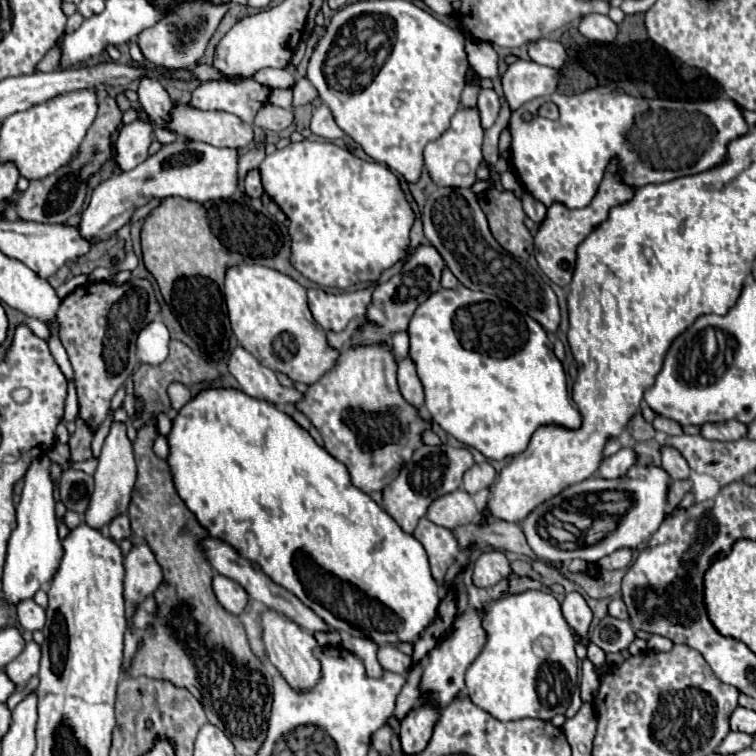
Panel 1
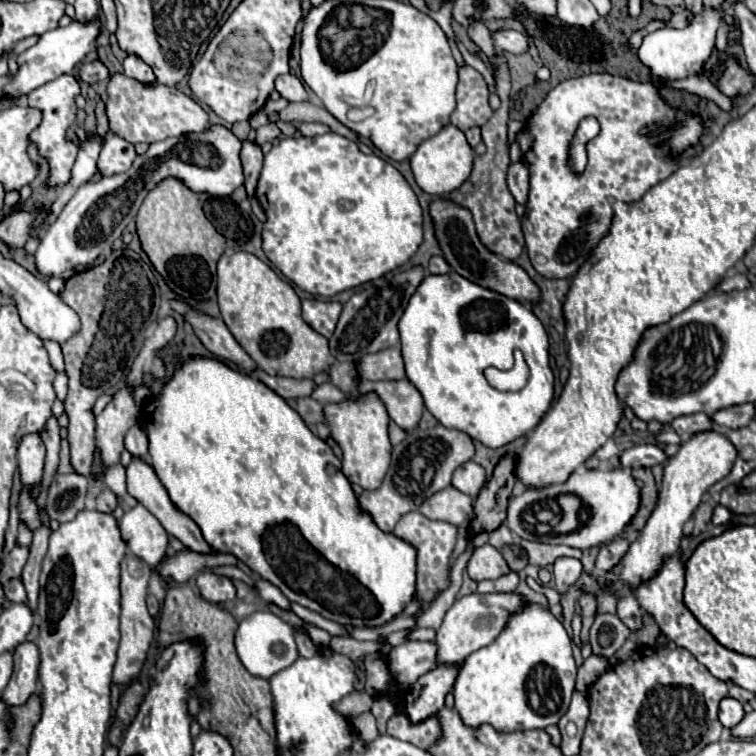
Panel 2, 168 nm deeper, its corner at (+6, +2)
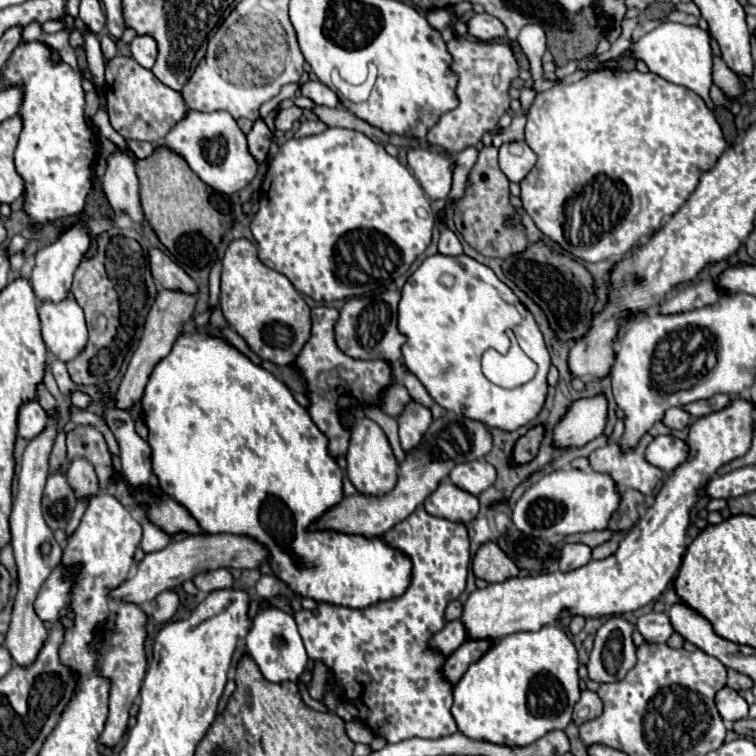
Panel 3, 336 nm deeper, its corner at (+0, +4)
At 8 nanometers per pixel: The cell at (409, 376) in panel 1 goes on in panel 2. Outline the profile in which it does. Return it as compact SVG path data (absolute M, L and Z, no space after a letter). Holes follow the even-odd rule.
M407 378L375 382L373 390L385 402L391 420L395 420L401 428L413 430L419 424L423 412L423 398Z

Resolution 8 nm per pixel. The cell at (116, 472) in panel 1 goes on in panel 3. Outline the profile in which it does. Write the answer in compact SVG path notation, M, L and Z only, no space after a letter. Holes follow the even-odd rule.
M163 288L157 292L155 304L151 306L151 312L147 314L147 320L145 320L141 342L139 342L139 346L137 346L131 362L129 362L129 368L127 368L127 372L123 376L123 382L121 382L121 386L119 386L117 394L115 394L119 408L127 408L129 410L133 406L133 402L141 400L151 370L155 368L155 364L161 358L165 358L171 352L173 342L181 334L183 324L191 318L191 314L195 310L195 304L197 304L197 294L185 294L185 292L163 290Z

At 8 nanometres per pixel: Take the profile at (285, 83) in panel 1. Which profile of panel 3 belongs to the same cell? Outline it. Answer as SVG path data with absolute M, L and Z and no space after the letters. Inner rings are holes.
M315 80L315 82L307 82L301 86L301 94L303 96L309 96L315 104L319 106L327 106L327 108L335 108L341 104L337 92L331 92L331 88L327 88L323 82Z

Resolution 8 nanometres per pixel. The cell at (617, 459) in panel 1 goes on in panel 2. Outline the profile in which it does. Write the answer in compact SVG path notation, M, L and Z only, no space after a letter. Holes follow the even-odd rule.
M637 444L633 448L623 450L619 458L621 458L623 468L651 468L655 464L665 462L663 450L655 444Z

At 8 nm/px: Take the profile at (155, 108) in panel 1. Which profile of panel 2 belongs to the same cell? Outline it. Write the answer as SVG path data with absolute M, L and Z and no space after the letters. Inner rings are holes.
M127 56L123 60L123 70L125 70L125 76L129 76L129 78L141 82L141 84L147 84L147 86L157 84L157 78L155 78L153 70L137 56Z

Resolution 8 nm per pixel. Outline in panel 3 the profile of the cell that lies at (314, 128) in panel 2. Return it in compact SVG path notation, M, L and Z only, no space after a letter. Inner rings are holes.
M315 120L315 122L303 122L301 128L295 132L295 138L305 138L305 136L313 136L313 134L319 134L323 132L327 126L321 122L321 120Z

